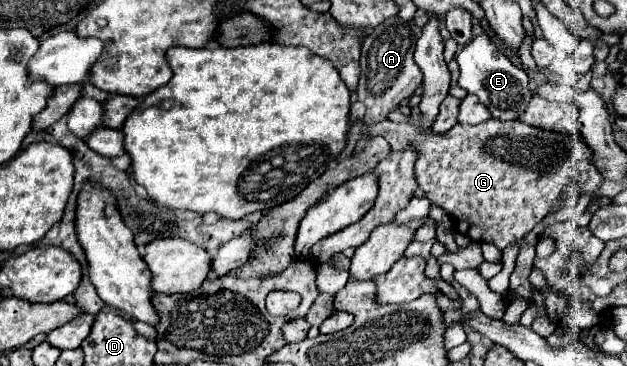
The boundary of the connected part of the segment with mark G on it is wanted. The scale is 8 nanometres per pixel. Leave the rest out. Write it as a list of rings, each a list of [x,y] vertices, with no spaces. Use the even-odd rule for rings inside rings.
[[[382,120],[372,126],[362,126],[362,134],[384,136],[392,150],[404,150],[410,142],[414,148],[418,148],[418,162],[416,162],[416,182],[420,190],[426,194],[430,202],[436,202],[442,206],[450,218],[454,220],[454,228],[468,236],[474,242],[492,242],[500,250],[512,246],[514,242],[520,242],[554,206],[554,202],[560,198],[562,190],[570,182],[580,182],[580,188],[584,194],[594,192],[604,178],[590,162],[590,150],[584,146],[582,140],[572,140],[566,134],[546,132],[540,128],[532,128],[522,122],[502,122],[502,120],[486,120],[476,126],[456,124],[446,134],[422,134],[416,126],[410,122],[390,122]]]

